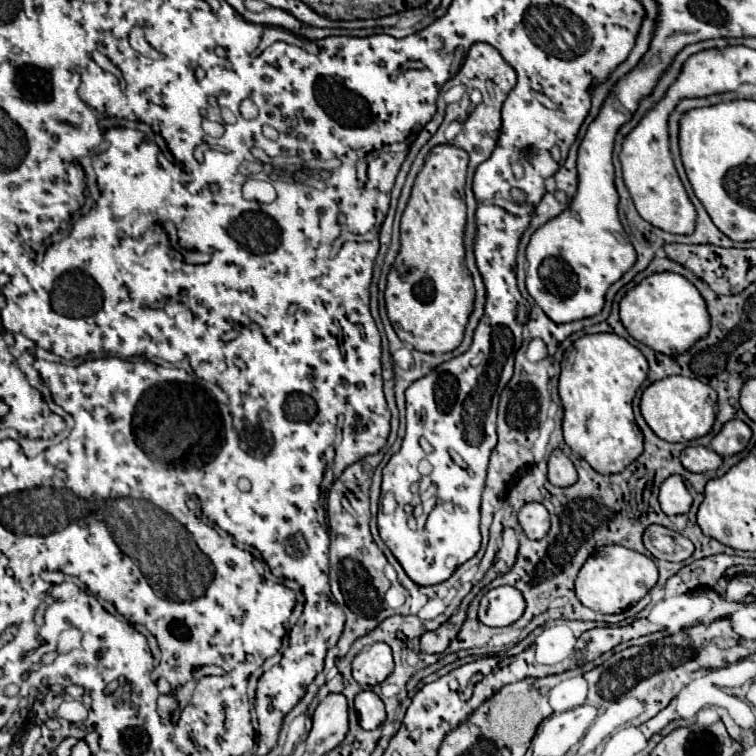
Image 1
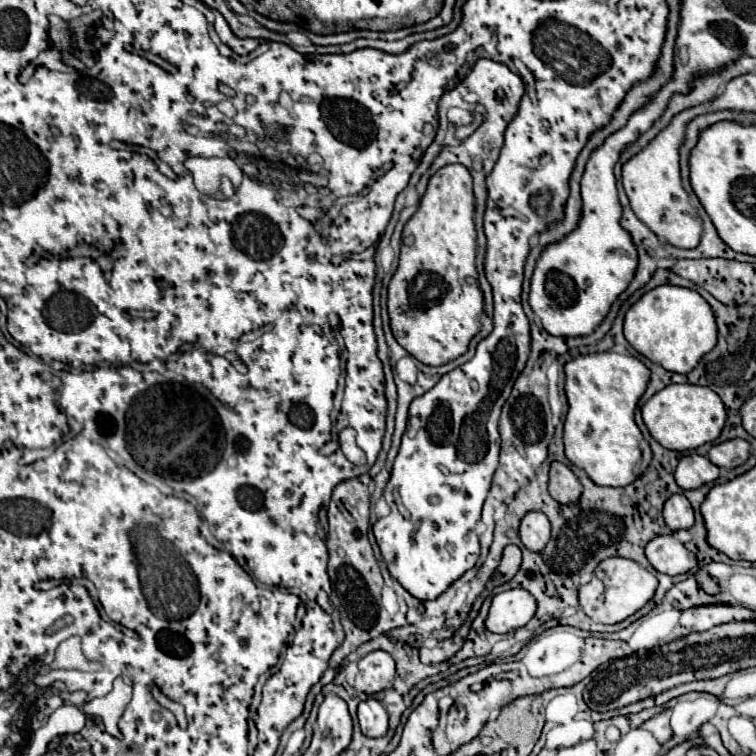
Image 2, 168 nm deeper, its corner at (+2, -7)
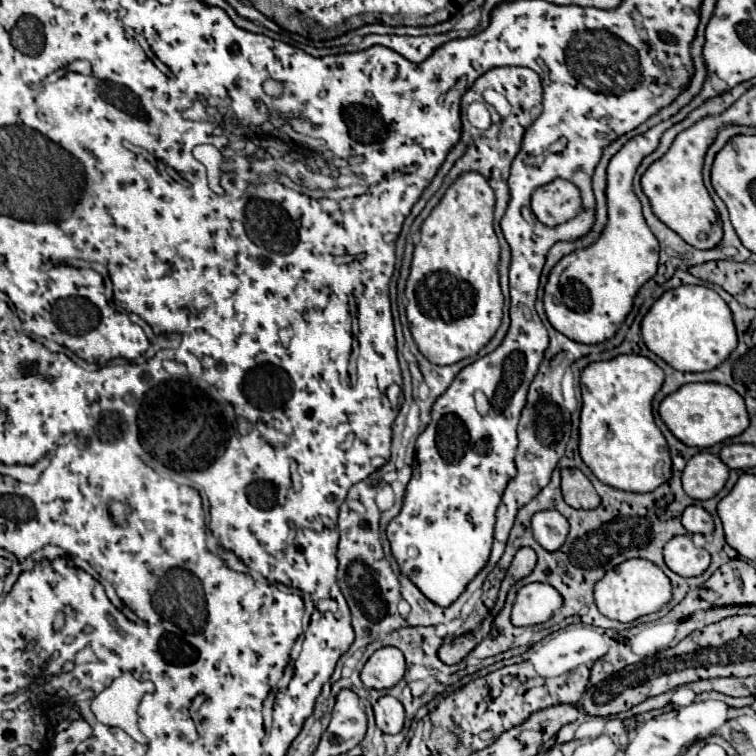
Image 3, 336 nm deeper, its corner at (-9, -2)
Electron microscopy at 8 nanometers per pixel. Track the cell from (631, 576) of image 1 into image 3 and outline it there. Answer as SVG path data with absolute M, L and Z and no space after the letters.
M631 558L607 570L607 574L595 584L595 604L599 612L611 620L633 622L639 616L657 612L671 600L671 582L665 572L649 560Z

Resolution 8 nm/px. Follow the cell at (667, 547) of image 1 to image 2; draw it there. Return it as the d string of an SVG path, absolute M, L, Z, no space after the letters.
M658 535L646 545L652 567L666 575L682 575L698 565L698 559L674 535Z

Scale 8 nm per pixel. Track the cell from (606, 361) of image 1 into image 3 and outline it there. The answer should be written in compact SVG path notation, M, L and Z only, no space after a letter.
M619 354L611 360L591 362L581 372L581 424L579 424L579 454L593 474L617 490L651 492L671 476L671 458L665 436L653 422L651 400L663 384L663 370L649 358L637 354Z

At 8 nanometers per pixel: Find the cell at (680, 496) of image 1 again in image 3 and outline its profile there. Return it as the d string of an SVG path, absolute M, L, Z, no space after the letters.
M687 506L683 510L683 526L689 534L695 534L695 532L707 534L707 532L713 532L713 518L701 506Z

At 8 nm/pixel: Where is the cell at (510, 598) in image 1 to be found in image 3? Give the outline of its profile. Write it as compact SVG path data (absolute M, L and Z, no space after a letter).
M535 582L519 588L517 598L511 610L511 624L513 626L529 626L541 624L551 618L555 610L563 604L561 594L547 584Z

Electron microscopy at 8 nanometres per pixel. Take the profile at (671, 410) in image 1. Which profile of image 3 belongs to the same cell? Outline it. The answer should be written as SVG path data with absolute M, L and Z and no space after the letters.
M717 382L683 384L679 390L663 398L659 406L659 416L675 438L679 438L687 446L697 448L709 448L713 444L719 444L727 438L741 434L749 426L743 398L729 386Z

